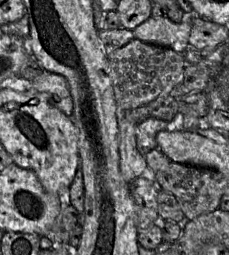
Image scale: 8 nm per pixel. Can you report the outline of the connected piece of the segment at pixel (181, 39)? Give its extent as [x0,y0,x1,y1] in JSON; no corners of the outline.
[135,17,192,54]

